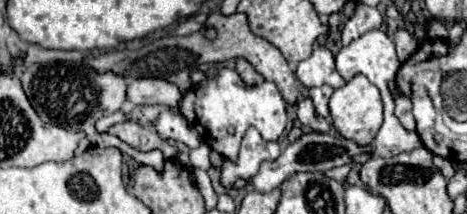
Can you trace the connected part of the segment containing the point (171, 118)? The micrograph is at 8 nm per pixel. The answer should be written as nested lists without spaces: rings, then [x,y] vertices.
[[[164,109],[158,115],[158,119],[152,121],[150,129],[154,129],[162,139],[174,139],[178,143],[188,145],[190,149],[194,149],[202,143],[198,133],[194,133],[194,127],[180,113],[174,113],[170,109]]]

